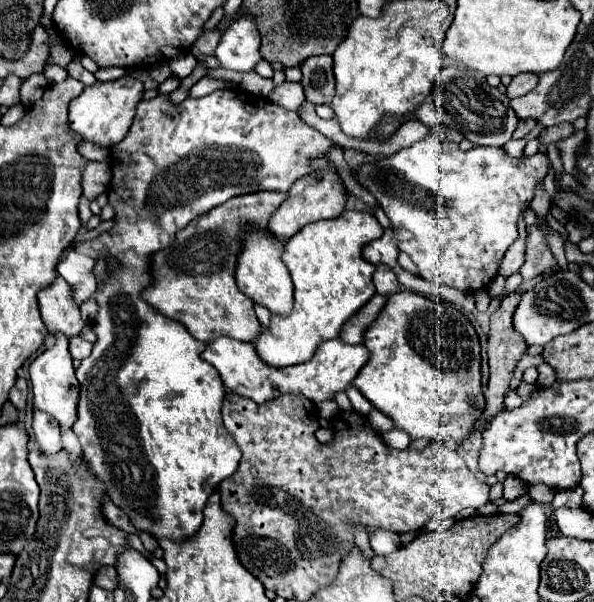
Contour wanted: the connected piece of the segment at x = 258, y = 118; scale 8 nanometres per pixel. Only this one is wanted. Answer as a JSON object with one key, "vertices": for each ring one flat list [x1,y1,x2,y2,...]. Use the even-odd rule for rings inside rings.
{"vertices":[[225,88,217,90,217,92,209,94,209,96,203,96,203,98,185,98,181,104,173,104,167,94,157,94,151,100,139,102,137,114,135,114,135,120,131,124,129,134,119,144,111,146,115,162,111,164,113,180,111,180,111,190,109,190,109,202,111,202,111,206,115,210,115,216,113,216,115,224,113,224,111,230,103,232,95,240,81,242,79,246,75,246,77,252,93,258,95,262,99,258,103,258,107,262,107,278,97,286,97,290,93,294,93,300,99,306,95,322,93,322,93,332,97,334,97,342,93,344,91,356,81,360,79,368,75,370,75,376,79,380,79,400,77,400,77,422,75,422,73,430,75,430,75,434,77,434,79,442,81,442,85,462,105,482,109,500,113,504,117,504,131,518,131,522,135,524,137,532,149,532,155,538,169,538,169,540,183,540,183,538,189,538,191,534,195,534,199,530,201,520,203,520,203,508,205,508,207,498,213,494,215,486,221,480,225,480,227,476,231,476,235,472,235,468,237,468,237,464,241,460,241,452,239,452,237,444,233,442,233,436,225,430,225,426,221,422,221,404,223,404,225,388,223,388,223,384,219,384,215,368,205,364,201,360,201,356,199,356,205,350,205,344,197,342,181,322,175,322,175,320,163,316,159,310,155,310,151,304,147,304,141,298,143,288,153,284,151,282,153,276,149,272,151,270,151,254,159,252,161,246,171,246,175,242,175,232,177,230,185,228,185,224,189,224,197,216,209,212,213,206,219,206,219,204,223,204,225,200,229,200,233,196,241,196,241,194,247,194,247,192,259,192,259,190,287,192,295,184,295,180,299,180,305,174,313,172,311,170,311,160,327,158,329,150,333,146,335,146,335,142,331,142,327,136,323,136,315,128,311,128,305,122,301,122,301,118,295,112,285,110,285,108,269,102,267,98,261,98,261,96,243,92,243,90,225,90],[109,258,119,260,119,266,111,268]]}

